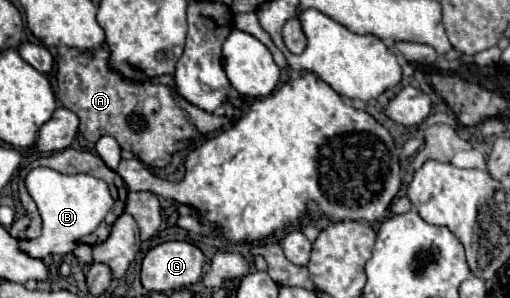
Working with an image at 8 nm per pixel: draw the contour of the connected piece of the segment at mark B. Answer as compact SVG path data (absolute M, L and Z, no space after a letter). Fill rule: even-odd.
M34 168L26 176L26 188L34 198L42 219L42 236L22 240L22 250L34 258L48 254L72 254L80 246L80 238L92 234L113 206L108 184L90 174L62 174L50 168Z

